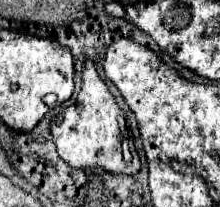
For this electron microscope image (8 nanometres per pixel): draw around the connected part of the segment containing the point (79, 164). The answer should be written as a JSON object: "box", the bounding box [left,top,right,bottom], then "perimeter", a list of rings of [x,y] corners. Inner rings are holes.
{"box":[50,60,140,174],"perimeter":[[[92,60],[84,62],[84,82],[82,82],[82,90],[72,104],[66,106],[60,114],[58,120],[56,118],[50,122],[50,132],[54,138],[54,144],[58,148],[58,154],[64,162],[68,162],[74,168],[104,168],[116,174],[136,174],[140,170],[140,158],[134,146],[134,134],[130,130],[126,130],[128,134],[122,134],[120,128],[120,118],[122,118],[122,110],[116,104],[112,92],[108,90],[106,82],[98,76],[96,66]],[[122,140],[128,140],[130,144],[130,152],[132,152],[132,160],[126,162],[122,156]]]}

